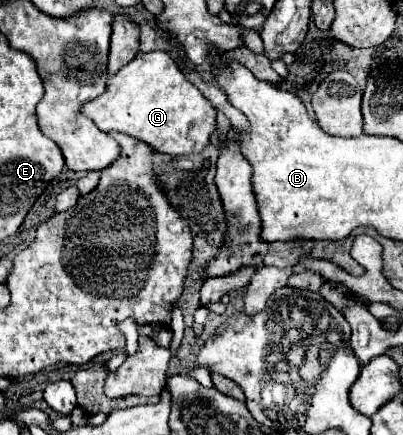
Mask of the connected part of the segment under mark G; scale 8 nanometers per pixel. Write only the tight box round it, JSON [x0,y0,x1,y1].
[83,50,215,156]

